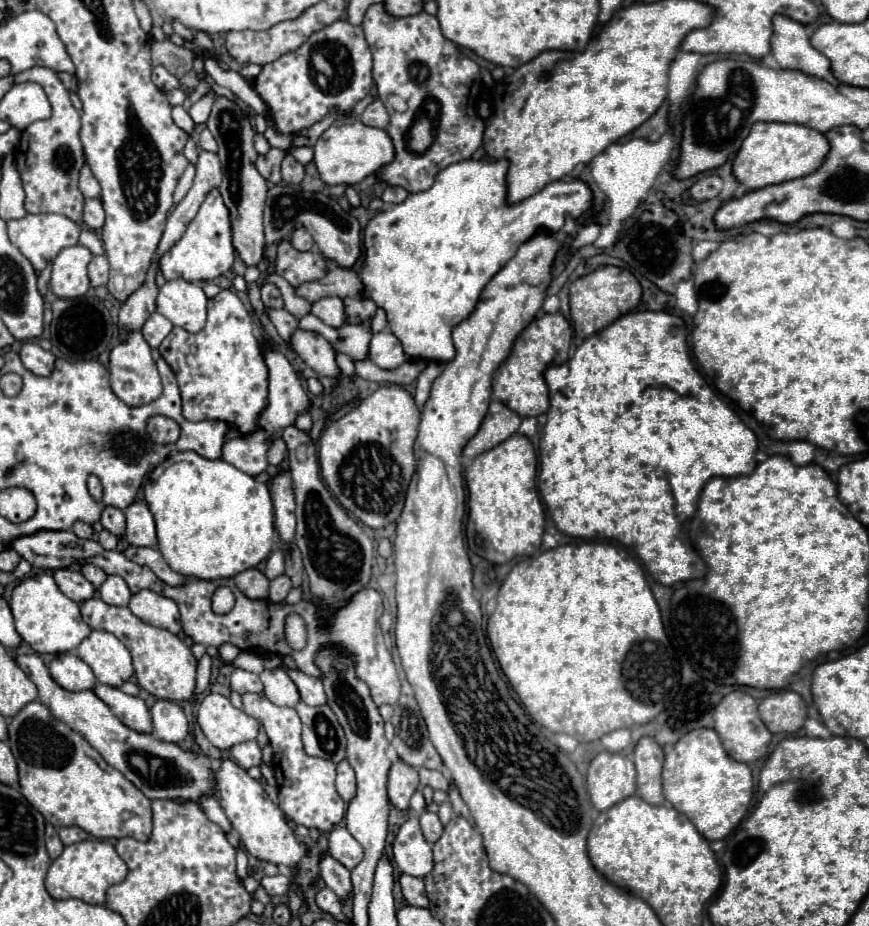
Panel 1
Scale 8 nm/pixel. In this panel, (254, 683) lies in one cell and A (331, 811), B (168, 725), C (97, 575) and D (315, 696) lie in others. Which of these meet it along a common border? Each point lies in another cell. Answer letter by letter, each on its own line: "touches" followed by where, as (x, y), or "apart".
A: touches (252, 692)
B: apart
C: apart
D: apart

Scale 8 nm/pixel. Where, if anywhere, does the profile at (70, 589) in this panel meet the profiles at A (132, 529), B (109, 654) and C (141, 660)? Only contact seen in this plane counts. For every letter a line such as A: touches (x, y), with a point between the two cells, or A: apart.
A: apart
B: apart
C: touches (87, 599)

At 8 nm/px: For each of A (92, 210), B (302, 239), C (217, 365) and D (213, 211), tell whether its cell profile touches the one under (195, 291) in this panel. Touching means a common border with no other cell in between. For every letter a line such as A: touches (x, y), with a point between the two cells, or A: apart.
A: apart
B: apart
C: touches (202, 327)
D: touches (183, 279)

